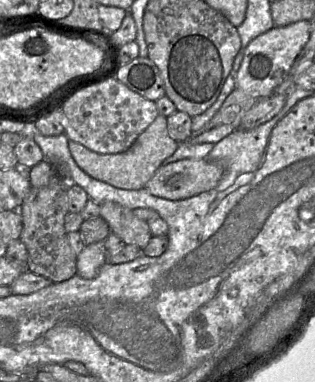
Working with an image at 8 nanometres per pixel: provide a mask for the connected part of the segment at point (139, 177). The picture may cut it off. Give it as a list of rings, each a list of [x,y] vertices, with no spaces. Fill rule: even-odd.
[[[160,114],[137,137],[132,146],[121,153],[101,154],[73,140],[69,139],[68,143],[70,153],[79,168],[97,180],[127,190],[145,188],[146,183],[152,178],[157,169],[175,153],[178,145],[179,143],[169,134],[167,118]]]

